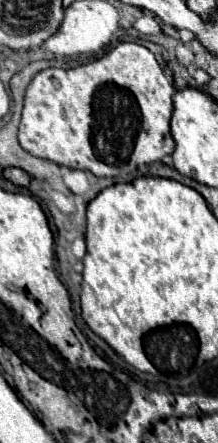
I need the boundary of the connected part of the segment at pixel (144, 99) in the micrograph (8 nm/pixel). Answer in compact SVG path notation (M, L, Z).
M123 42L109 54L85 66L39 72L25 92L25 106L19 124L19 144L25 152L59 166L91 172L99 178L121 178L133 174L143 164L159 162L175 150L169 120L173 112L175 86L165 78L155 56L137 42Z

